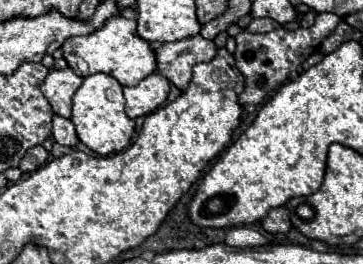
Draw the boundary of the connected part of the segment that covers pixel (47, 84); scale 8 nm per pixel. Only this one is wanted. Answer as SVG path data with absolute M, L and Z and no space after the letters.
M52 68L46 76L46 80L42 82L40 90L46 96L46 100L50 102L54 114L70 118L72 98L80 86L82 86L82 78L78 74L74 74L72 68L64 68L64 70Z

